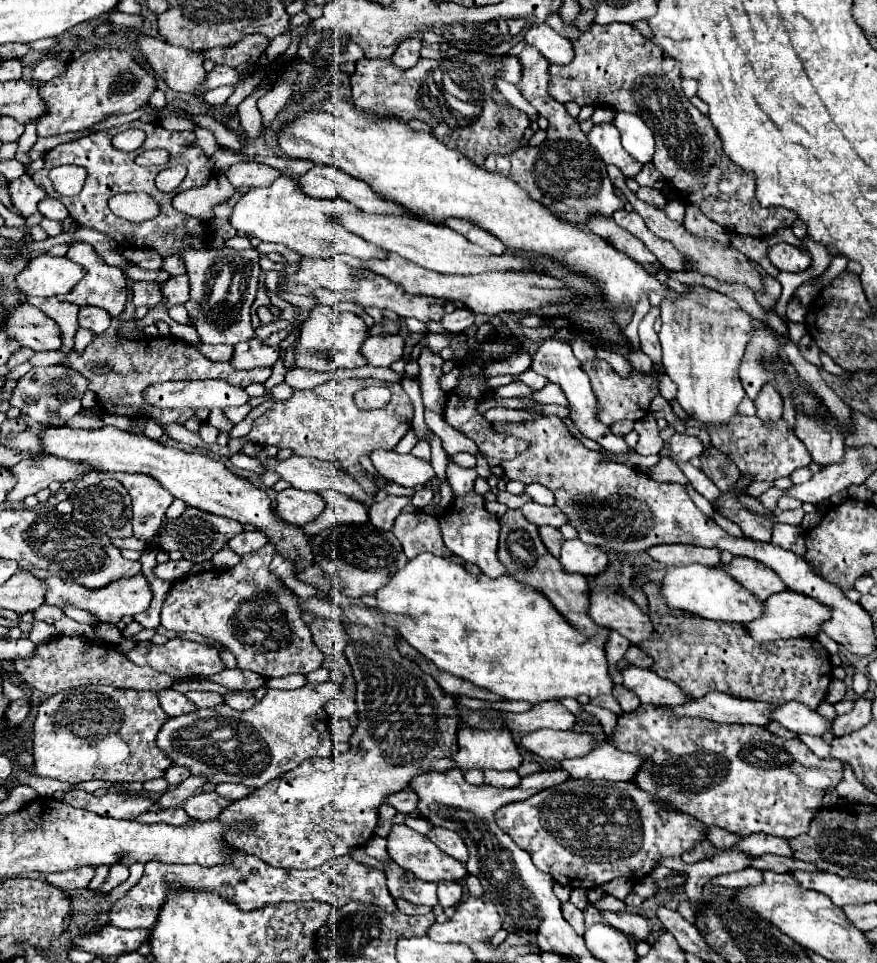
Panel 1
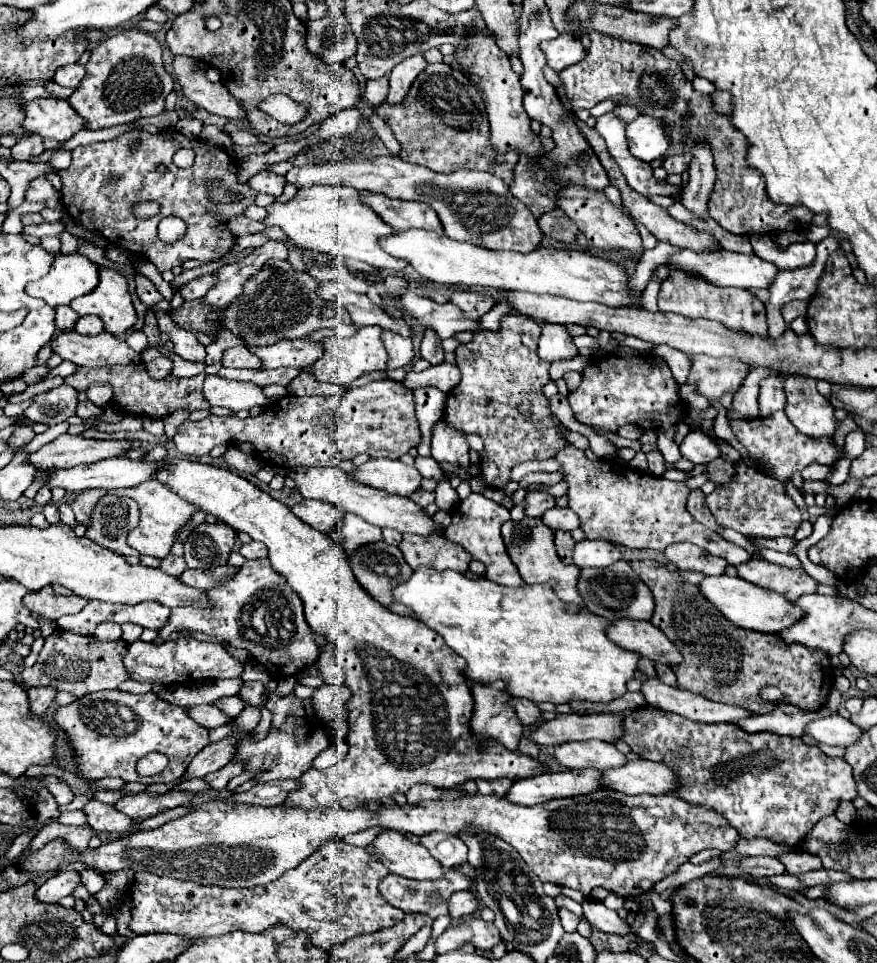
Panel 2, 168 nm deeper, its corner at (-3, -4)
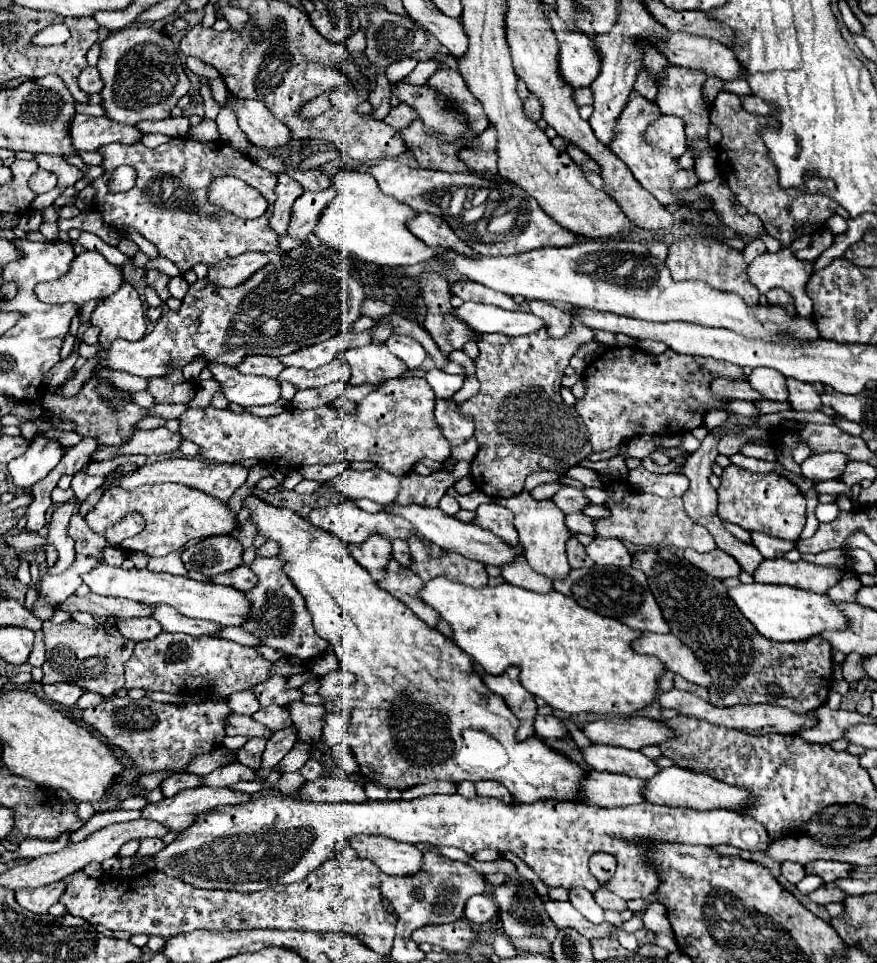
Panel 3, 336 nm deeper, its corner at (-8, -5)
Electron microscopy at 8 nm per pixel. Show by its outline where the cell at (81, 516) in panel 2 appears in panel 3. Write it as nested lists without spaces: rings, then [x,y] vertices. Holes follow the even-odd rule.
[[[177,483],[145,485],[145,487],[137,487],[135,491],[109,487],[97,501],[97,507],[89,511],[85,521],[95,533],[105,535],[105,531],[111,525],[119,523],[123,517],[131,513],[143,515],[145,529],[139,535],[125,539],[119,547],[125,551],[145,551],[149,557],[165,557],[181,549],[191,539],[201,539],[201,537],[211,537],[211,535],[229,535],[235,529],[235,515],[227,509],[225,503],[221,503],[219,499],[213,499],[211,495],[205,495],[201,491],[195,491],[191,487],[177,485]]]

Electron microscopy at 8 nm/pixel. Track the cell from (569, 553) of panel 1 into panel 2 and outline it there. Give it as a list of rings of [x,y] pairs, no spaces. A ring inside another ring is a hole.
[[[582,540],[574,548],[574,564],[584,568],[606,568],[622,558],[622,552],[616,544],[604,540]]]

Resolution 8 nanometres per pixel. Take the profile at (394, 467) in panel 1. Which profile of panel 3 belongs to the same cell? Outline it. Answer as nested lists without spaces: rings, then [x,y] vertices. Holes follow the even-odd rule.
[[[373,467],[367,471],[345,469],[335,479],[329,481],[343,499],[371,499],[375,503],[391,503],[397,499],[397,491],[401,491],[401,477],[389,475],[387,471]]]

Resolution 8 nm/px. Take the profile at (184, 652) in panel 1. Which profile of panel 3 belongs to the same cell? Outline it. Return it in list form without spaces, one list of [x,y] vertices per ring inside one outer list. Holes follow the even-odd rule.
[[[159,633],[153,641],[141,641],[135,645],[133,657],[125,661],[125,689],[147,689],[165,693],[191,693],[201,691],[215,693],[227,699],[235,691],[245,691],[263,683],[269,677],[271,663],[265,661],[253,647],[243,647],[235,641],[217,637],[189,637],[185,633]],[[185,649],[187,655],[177,659],[175,653]]]

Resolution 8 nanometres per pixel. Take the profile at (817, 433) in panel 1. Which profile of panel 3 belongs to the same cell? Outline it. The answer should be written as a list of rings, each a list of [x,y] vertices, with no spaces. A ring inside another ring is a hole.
[[[787,381],[789,389],[789,403],[795,411],[819,411],[821,409],[821,383],[801,383],[801,381]]]

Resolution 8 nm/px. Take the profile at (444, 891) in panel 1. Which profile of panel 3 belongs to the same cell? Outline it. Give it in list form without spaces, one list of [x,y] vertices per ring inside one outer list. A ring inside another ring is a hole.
[[[473,895],[465,905],[465,919],[475,925],[491,921],[497,913],[499,907],[489,895]]]

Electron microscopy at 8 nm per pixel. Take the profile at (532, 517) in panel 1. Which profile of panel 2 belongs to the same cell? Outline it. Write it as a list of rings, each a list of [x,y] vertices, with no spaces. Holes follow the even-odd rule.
[[[552,508],[542,516],[542,520],[552,530],[568,530],[568,532],[572,532],[574,528],[580,528],[580,520],[578,520],[576,512],[570,510],[570,508]]]

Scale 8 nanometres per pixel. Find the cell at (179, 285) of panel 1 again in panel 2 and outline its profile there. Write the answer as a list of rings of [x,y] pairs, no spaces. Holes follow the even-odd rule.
[[[208,274],[208,276],[200,276],[188,284],[184,284],[180,288],[184,300],[196,300],[196,298],[204,298],[204,294],[216,284],[216,274]]]

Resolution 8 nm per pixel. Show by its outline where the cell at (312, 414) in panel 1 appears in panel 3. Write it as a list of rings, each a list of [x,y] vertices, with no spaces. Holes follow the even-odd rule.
[[[397,377],[389,379],[383,385],[379,385],[375,391],[371,391],[361,403],[357,403],[355,411],[351,415],[339,413],[333,405],[321,405],[317,409],[285,409],[281,415],[273,417],[255,417],[251,413],[233,413],[229,409],[187,409],[179,417],[179,433],[183,439],[195,443],[199,447],[199,455],[203,459],[209,459],[213,463],[237,463],[241,459],[259,459],[267,461],[275,467],[289,467],[289,469],[301,469],[305,465],[321,463],[337,463],[337,461],[371,461],[373,465],[393,473],[393,475],[407,475],[417,461],[423,457],[433,461],[447,461],[451,455],[451,447],[447,439],[441,435],[435,417],[435,393],[429,387],[425,379],[415,377]]]

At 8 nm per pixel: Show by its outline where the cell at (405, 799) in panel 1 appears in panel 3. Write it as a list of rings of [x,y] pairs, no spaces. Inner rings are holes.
[[[433,781],[433,783],[423,783],[411,789],[403,791],[403,799],[411,801],[417,797],[427,797],[427,795],[435,795],[435,793],[455,793],[455,783],[447,783],[447,781]]]

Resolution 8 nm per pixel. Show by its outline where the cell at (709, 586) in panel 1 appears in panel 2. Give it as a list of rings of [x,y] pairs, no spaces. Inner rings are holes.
[[[726,574],[706,576],[700,582],[700,590],[702,590],[704,598],[708,598],[730,622],[734,622],[736,626],[746,628],[746,630],[776,634],[776,632],[782,632],[784,628],[790,628],[804,616],[804,610],[800,606],[796,606],[794,602],[790,602],[788,598],[784,598],[782,594],[776,594],[774,590],[764,590],[738,576],[736,578],[730,578]]]

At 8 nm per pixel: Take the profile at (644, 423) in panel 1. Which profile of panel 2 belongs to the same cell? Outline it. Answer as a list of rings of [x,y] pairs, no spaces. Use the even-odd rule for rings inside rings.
[[[648,452],[648,470],[654,476],[662,476],[666,472],[666,460],[660,452]]]

